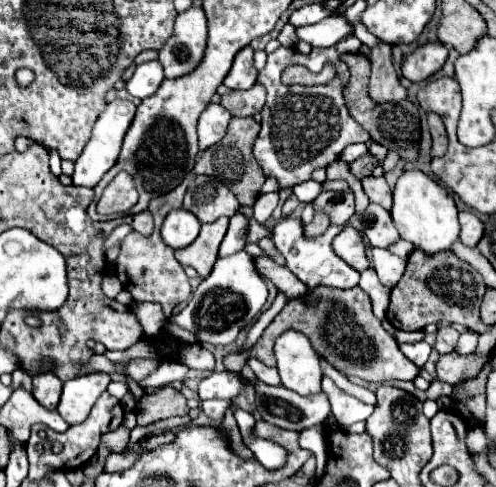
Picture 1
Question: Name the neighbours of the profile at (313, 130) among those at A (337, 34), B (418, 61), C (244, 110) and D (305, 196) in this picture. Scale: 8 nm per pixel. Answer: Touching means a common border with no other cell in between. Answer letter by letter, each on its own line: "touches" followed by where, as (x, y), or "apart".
A: touches (334, 44)
B: apart
C: touches (265, 93)
D: touches (301, 183)

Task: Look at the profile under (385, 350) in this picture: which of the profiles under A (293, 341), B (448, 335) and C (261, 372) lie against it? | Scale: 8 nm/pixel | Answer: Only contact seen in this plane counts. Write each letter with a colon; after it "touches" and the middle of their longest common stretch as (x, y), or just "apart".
A: touches (299, 332)
B: apart
C: touches (261, 362)

